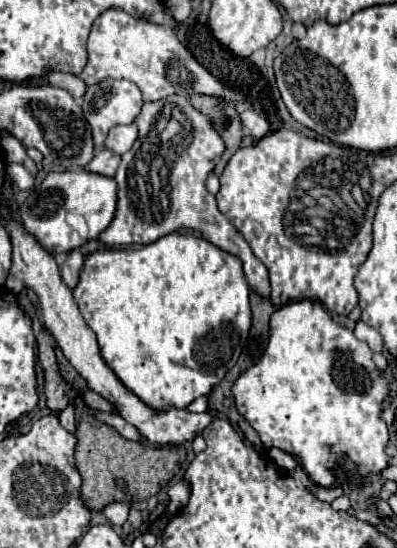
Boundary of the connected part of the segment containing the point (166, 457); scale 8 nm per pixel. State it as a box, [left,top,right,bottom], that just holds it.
[76,409,186,511]

